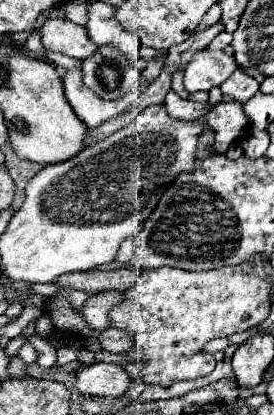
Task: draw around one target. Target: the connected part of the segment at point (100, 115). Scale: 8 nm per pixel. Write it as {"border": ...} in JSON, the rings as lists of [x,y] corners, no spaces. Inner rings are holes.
{"border":[[[80,69],[66,71],[64,87],[66,87],[66,99],[68,99],[68,103],[72,105],[74,113],[78,115],[78,119],[88,129],[94,129],[94,127],[102,125],[104,121],[108,121],[108,119],[124,113],[136,101],[130,95],[126,95],[124,99],[118,99],[118,101],[104,101],[104,99],[96,97],[90,89],[84,87],[84,83],[82,83],[82,71]]]}

